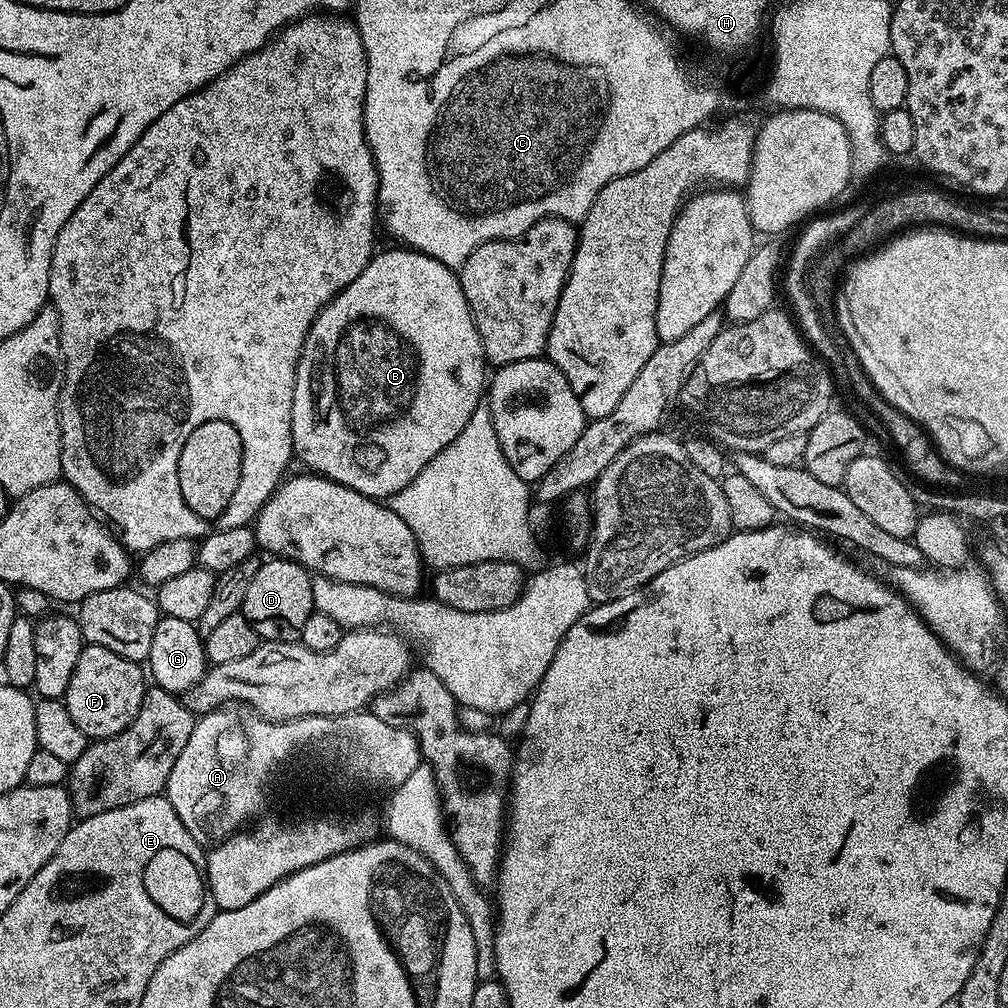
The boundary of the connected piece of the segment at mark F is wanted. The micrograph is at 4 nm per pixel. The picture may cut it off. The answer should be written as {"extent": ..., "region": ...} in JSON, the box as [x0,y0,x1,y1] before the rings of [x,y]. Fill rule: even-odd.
{"extent":[62,644,146,741],"region":[[[85,644],[82,654],[78,654],[78,662],[74,662],[70,684],[62,697],[66,710],[70,710],[70,718],[74,718],[74,726],[78,726],[89,741],[122,734],[122,730],[134,722],[144,701],[144,676],[146,680],[145,669],[137,661],[114,654],[114,650],[106,650],[106,646]]]}

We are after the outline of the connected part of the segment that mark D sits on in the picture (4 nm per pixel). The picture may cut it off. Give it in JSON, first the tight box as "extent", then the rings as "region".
{"extent":[242,558,314,644],"region":[[[268,558],[250,578],[250,586],[246,586],[246,598],[242,614],[254,626],[261,641],[286,642],[295,644],[302,634],[302,626],[306,626],[306,618],[314,611],[314,594],[312,582],[314,576],[302,564],[292,558]]]}

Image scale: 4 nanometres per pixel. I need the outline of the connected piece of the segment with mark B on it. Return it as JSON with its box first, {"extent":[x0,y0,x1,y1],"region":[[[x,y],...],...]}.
{"extent":[292,246,486,501],"region":[[[392,246],[389,252],[377,251],[372,261],[330,301],[314,318],[296,367],[294,382],[294,410],[292,411],[292,451],[297,461],[305,464],[317,476],[325,476],[327,480],[338,482],[350,490],[358,490],[358,494],[370,496],[373,500],[383,501],[392,497],[398,490],[405,488],[410,481],[418,478],[422,466],[434,458],[458,434],[462,434],[462,426],[470,422],[476,408],[482,402],[486,392],[486,361],[482,350],[482,338],[478,334],[478,326],[472,317],[470,306],[466,302],[466,294],[462,292],[459,275],[448,268],[438,258],[427,256],[407,246]]]}

